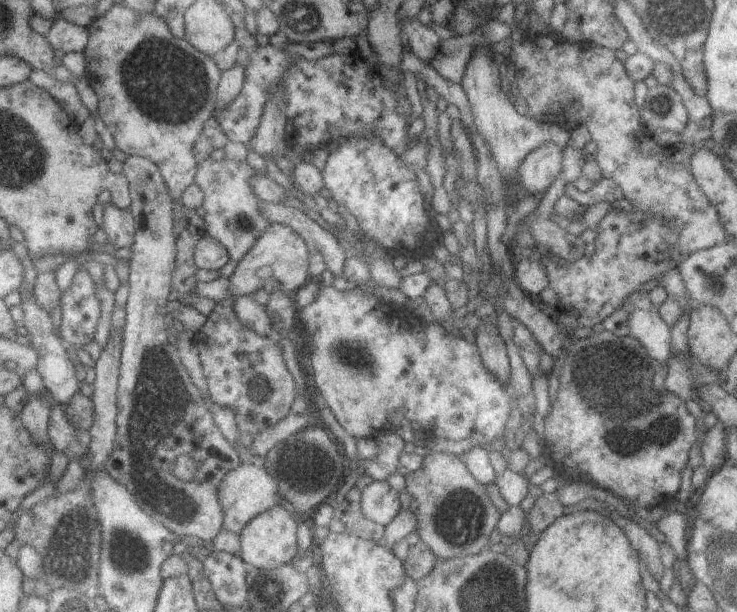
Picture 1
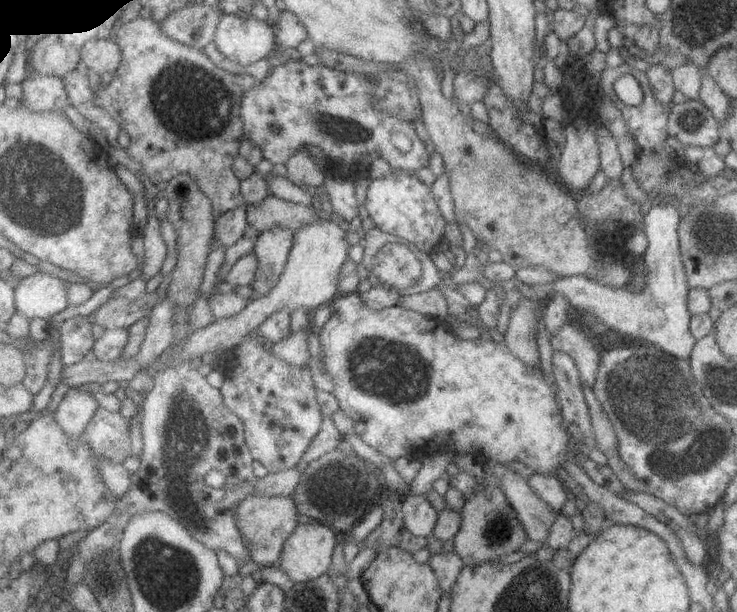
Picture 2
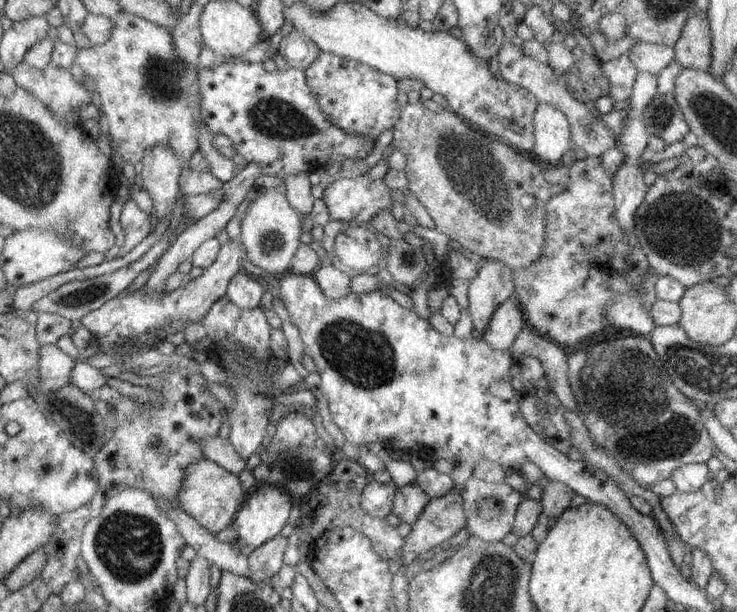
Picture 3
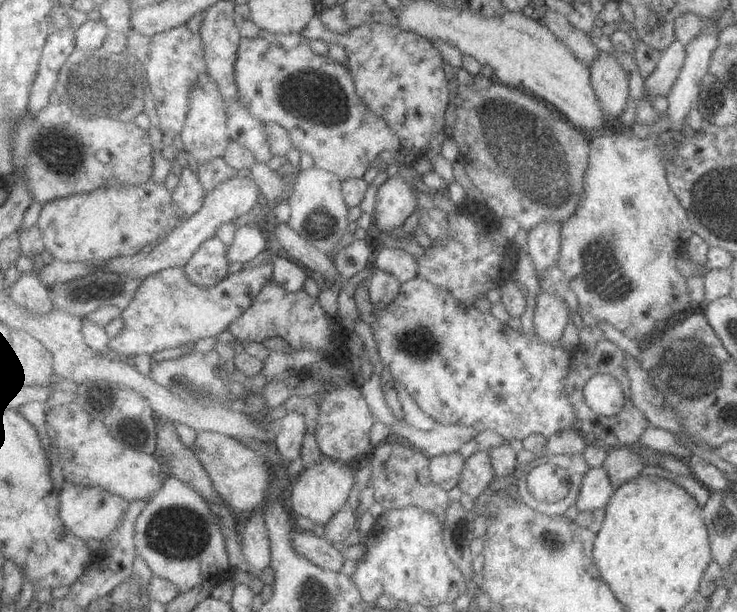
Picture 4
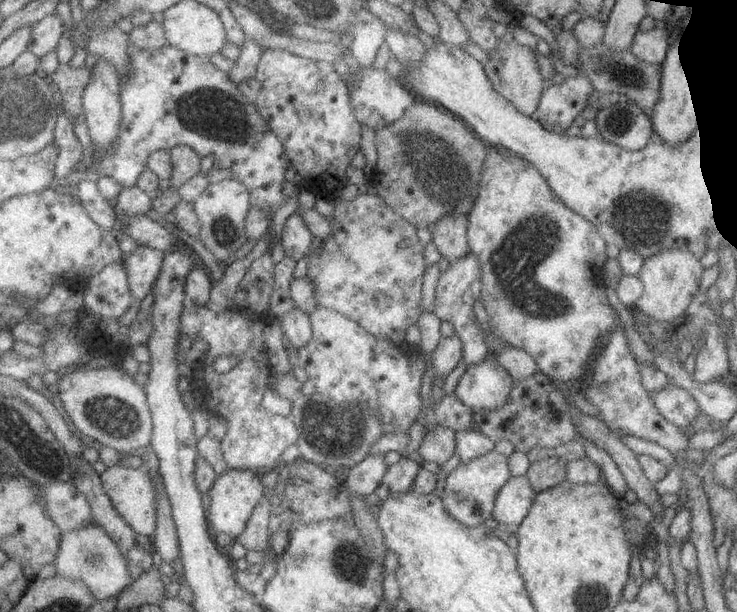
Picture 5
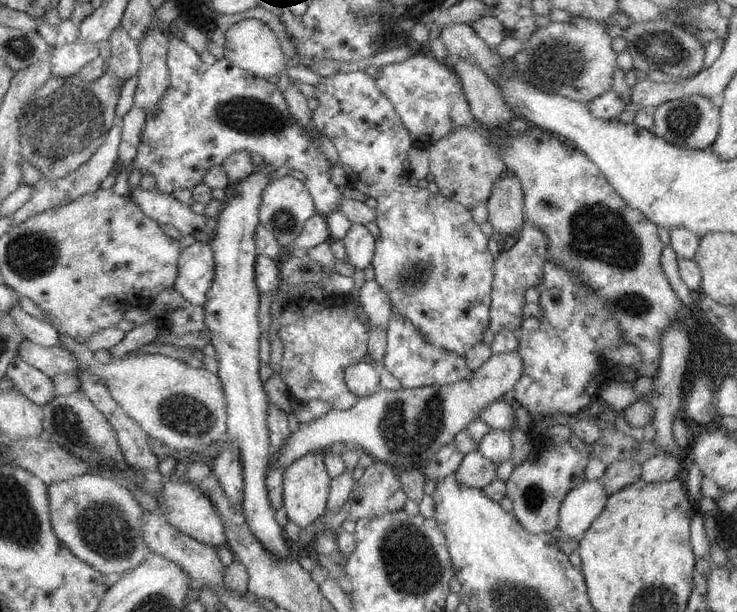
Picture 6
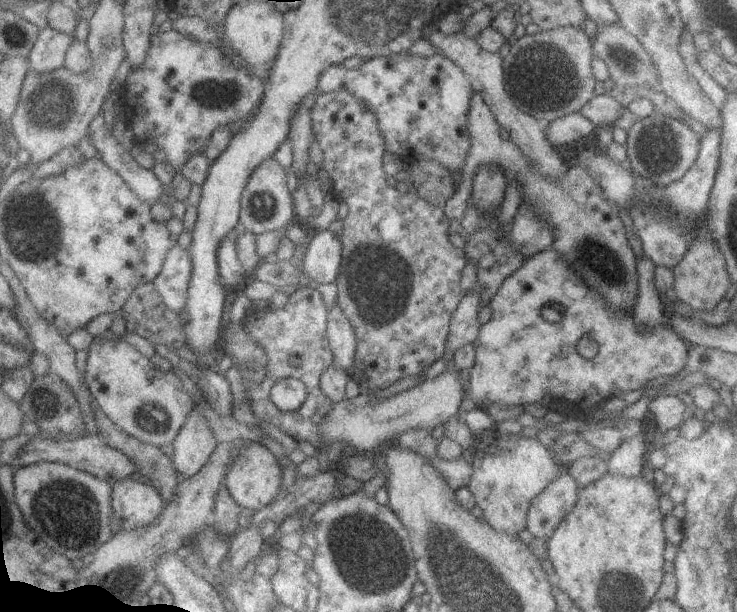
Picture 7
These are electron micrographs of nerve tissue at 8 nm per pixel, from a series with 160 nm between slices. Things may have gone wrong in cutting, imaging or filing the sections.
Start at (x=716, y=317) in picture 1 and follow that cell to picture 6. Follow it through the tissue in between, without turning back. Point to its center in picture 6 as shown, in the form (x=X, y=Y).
(x=726, y=263)

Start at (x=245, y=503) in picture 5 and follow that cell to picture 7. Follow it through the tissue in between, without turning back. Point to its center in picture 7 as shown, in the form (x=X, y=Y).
(x=254, y=481)

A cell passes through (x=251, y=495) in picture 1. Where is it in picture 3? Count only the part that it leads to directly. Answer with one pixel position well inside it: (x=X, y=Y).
(x=213, y=496)

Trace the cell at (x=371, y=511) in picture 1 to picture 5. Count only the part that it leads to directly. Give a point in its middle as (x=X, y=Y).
(x=366, y=477)

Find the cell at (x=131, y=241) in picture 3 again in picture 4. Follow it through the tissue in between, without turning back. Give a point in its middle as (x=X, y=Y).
(x=190, y=195)

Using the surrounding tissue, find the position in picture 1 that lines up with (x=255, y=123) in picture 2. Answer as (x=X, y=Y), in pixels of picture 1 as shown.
(x=224, y=109)

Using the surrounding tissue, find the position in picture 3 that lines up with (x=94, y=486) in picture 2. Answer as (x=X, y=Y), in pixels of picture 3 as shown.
(x=63, y=461)

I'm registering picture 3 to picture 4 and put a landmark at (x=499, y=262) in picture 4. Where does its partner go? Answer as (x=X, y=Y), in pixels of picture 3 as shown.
(x=445, y=283)

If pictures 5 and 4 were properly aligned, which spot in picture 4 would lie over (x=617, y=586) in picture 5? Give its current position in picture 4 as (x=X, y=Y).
(x=700, y=574)

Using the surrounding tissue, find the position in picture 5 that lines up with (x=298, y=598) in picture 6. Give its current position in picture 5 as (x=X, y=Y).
(x=223, y=595)

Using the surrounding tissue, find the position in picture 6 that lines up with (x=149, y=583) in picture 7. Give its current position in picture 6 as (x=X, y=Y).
(x=198, y=594)

